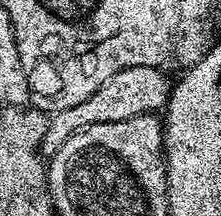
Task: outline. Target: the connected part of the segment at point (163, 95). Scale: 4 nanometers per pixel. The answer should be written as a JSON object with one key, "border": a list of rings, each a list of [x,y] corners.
{"border":[[[128,66],[123,72],[115,72],[111,80],[107,80],[83,104],[75,104],[75,108],[56,111],[49,118],[49,127],[41,141],[41,154],[51,156],[75,136],[83,128],[91,124],[115,124],[119,120],[131,120],[135,116],[157,114],[164,111],[169,102],[169,93],[173,90],[170,75],[160,66]]]}

